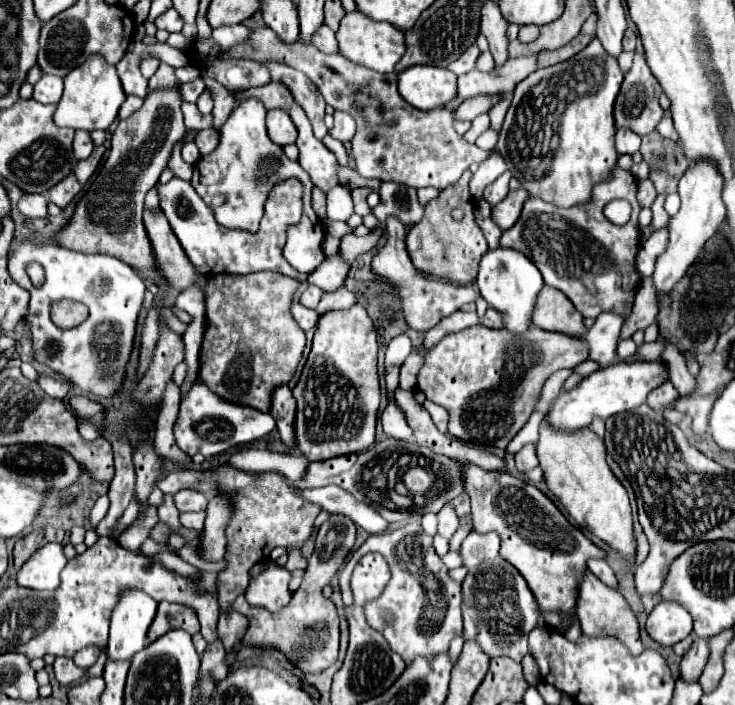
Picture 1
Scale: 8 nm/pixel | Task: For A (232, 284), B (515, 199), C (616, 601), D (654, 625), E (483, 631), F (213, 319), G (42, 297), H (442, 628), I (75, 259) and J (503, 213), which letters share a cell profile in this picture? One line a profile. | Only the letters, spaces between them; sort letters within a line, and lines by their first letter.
A F
B J
C
D
E
G I
H

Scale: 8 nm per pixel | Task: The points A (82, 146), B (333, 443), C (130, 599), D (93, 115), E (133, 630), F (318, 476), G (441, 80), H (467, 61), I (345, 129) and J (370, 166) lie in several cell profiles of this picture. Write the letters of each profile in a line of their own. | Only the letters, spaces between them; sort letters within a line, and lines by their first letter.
A
B
C E
D
F
G
H
I
J

